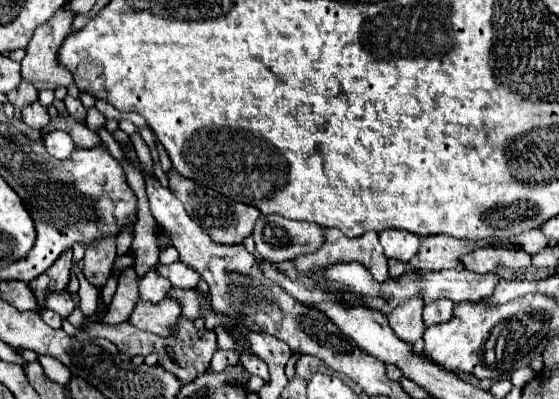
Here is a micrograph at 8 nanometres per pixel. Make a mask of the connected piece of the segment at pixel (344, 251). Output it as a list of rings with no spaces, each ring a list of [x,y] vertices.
[[[336,229],[324,231],[326,231],[324,247],[312,255],[300,255],[300,259],[296,259],[296,267],[300,267],[300,271],[308,271],[314,277],[328,265],[358,261],[370,269],[374,279],[380,281],[388,279],[388,265],[386,265],[388,259],[378,243],[376,231],[368,231],[354,239],[342,235]]]

